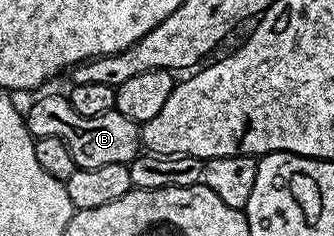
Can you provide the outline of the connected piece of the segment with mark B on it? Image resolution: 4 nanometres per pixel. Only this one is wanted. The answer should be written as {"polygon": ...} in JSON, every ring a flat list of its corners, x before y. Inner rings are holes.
{"polygon":[[53,93,50,97,41,97,25,117,25,125,29,128,29,134,35,139,55,135,67,143,71,150,71,159,79,169,91,167,103,167,107,163,119,163,128,165,142,152,141,131,138,122,127,119,127,115,118,113,104,113,103,115,79,115,75,107,71,107,68,96]]}

